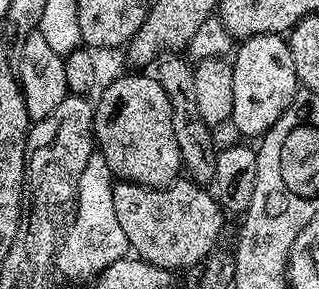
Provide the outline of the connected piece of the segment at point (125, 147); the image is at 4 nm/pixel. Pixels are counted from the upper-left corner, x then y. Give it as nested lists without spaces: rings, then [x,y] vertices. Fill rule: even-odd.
[[[126,74],[123,78],[118,78],[115,82],[110,82],[106,87],[101,87],[102,95],[99,96],[98,102],[93,103],[94,108],[94,140],[97,149],[101,150],[104,160],[108,160],[108,168],[115,179],[124,182],[135,182],[141,186],[168,186],[172,182],[179,181],[183,173],[182,157],[180,156],[180,144],[176,144],[176,135],[172,133],[172,104],[168,104],[168,96],[164,93],[164,88],[160,88],[157,77],[146,74]]]

